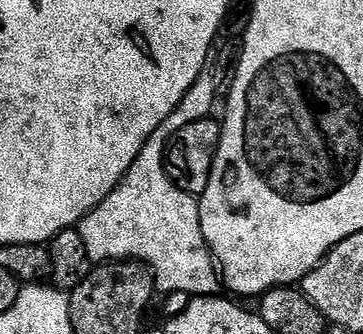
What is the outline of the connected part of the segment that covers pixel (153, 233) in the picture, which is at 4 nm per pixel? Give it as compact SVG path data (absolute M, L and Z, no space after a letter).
M173 118L167 120L142 146L138 158L134 158L134 166L124 175L124 181L110 194L106 194L104 201L86 218L81 220L78 231L82 234L82 242L86 246L86 254L90 254L93 265L111 264L121 260L139 260L141 264L147 264L156 281L157 289L164 292L185 292L185 297L215 296L221 291L222 281L218 275L215 260L208 248L206 238L202 234L202 222L200 221L200 201L197 197L186 194L170 182L170 174L166 174L166 162L164 155L168 149L168 143L172 141L172 135L180 128L181 121Z

